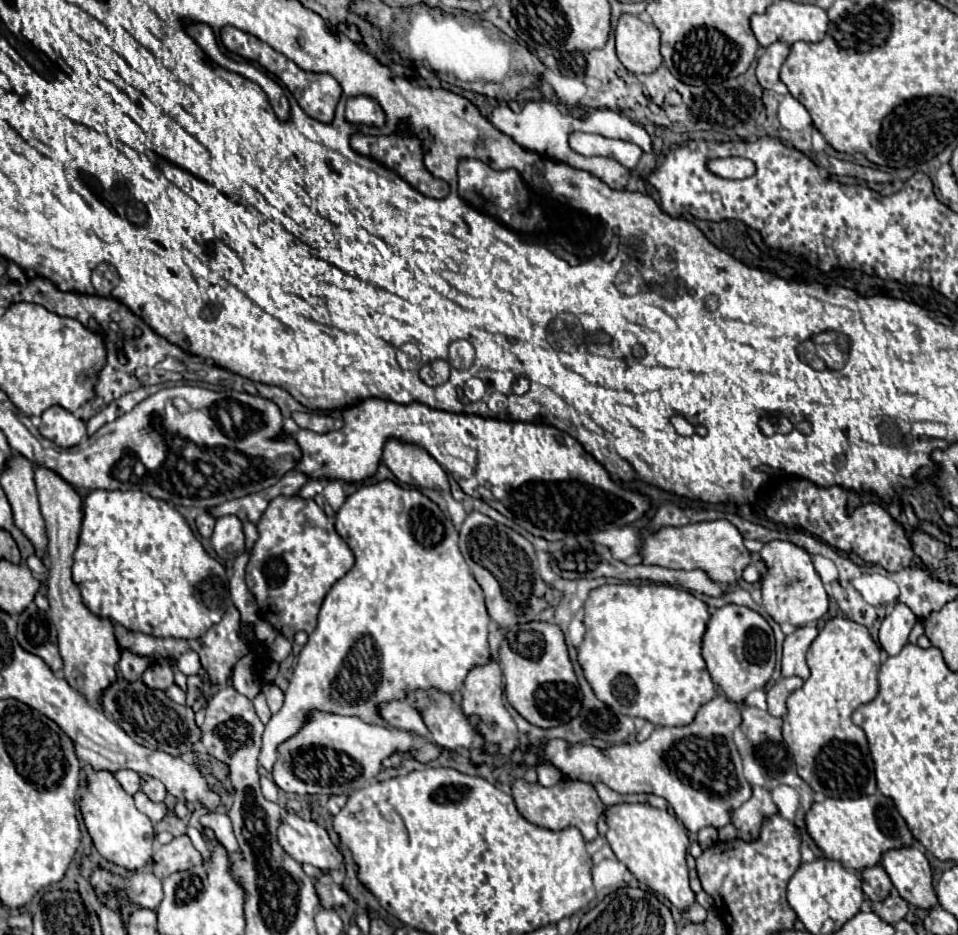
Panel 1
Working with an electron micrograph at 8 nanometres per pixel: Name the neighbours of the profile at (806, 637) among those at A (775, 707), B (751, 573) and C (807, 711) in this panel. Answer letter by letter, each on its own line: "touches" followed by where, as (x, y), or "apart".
A: touches (794, 675)
B: apart
C: touches (806, 655)

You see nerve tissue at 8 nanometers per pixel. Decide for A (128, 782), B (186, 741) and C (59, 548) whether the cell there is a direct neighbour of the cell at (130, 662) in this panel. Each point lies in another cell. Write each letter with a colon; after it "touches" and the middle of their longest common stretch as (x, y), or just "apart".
A: apart
B: touches (125, 679)
C: touches (118, 660)

